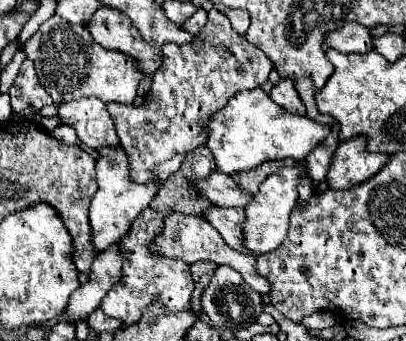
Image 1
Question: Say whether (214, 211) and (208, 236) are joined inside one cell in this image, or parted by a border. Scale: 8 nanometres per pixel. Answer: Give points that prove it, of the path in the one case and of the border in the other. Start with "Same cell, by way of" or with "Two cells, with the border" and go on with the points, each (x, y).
Two cells, with the border (204, 217), (204, 219), (207, 219), (207, 222), (210, 222), (221, 233), (223, 240), (231, 248), (244, 255), (252, 255)

